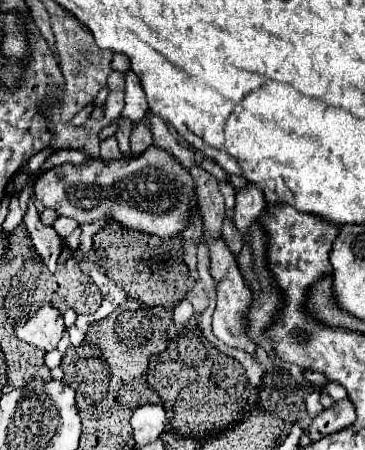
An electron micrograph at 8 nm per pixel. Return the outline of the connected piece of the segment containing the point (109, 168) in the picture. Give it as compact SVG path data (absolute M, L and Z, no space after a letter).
M150 146L140 156L124 156L112 162L92 160L82 166L56 166L36 180L34 194L44 206L54 208L60 216L70 216L80 224L112 218L126 224L126 228L166 240L182 232L182 216L186 216L186 208L190 208L186 188L190 188L190 192L194 190L190 172L168 152Z

